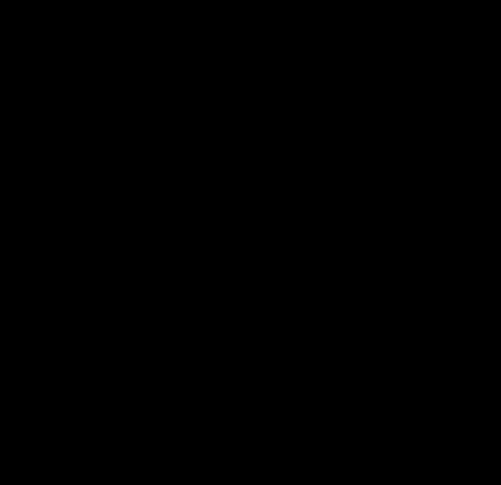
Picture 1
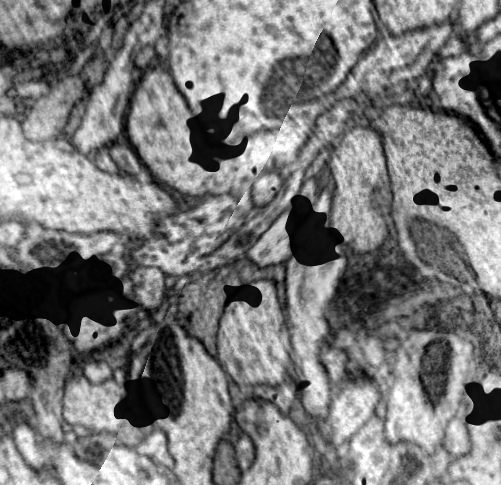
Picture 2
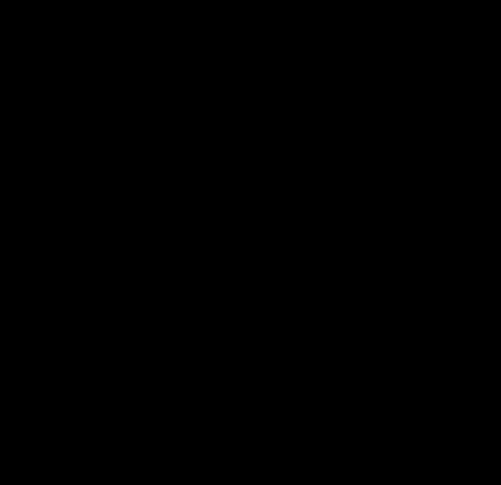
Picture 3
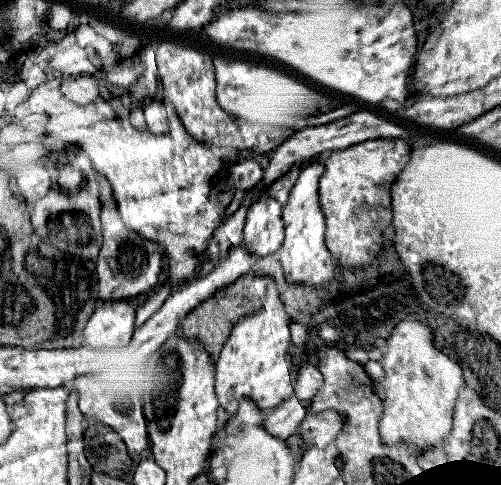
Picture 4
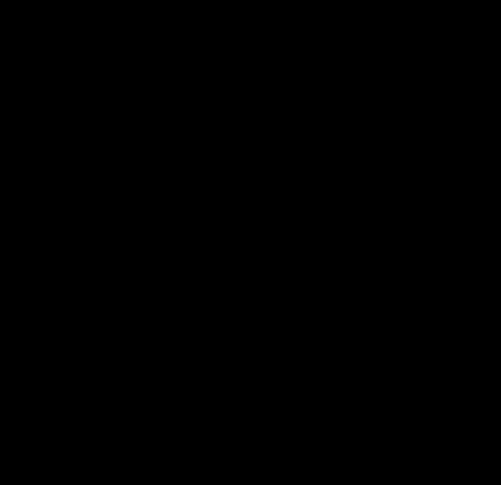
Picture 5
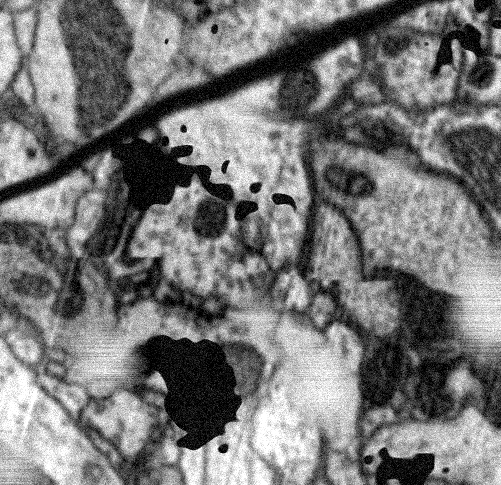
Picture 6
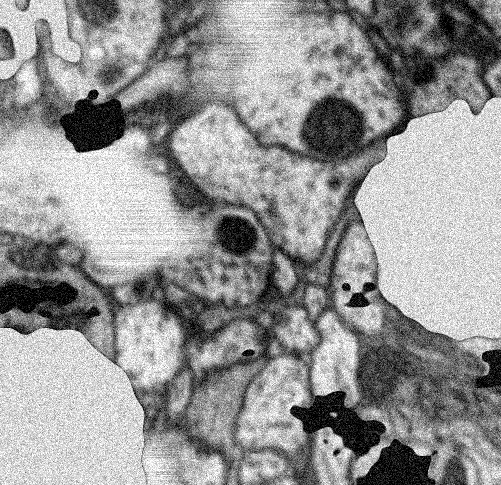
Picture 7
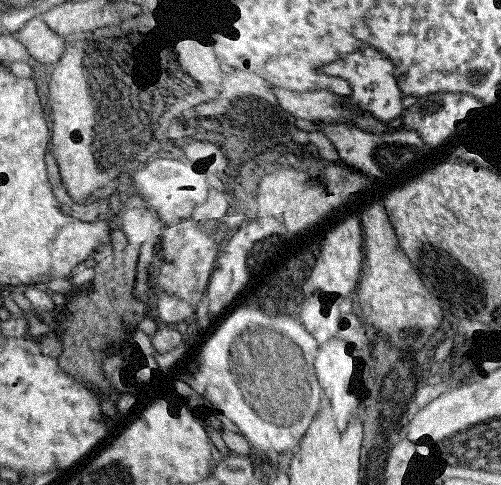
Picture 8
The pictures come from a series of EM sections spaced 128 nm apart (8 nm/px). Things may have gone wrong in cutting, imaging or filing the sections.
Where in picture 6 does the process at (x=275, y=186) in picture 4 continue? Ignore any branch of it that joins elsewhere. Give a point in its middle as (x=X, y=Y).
(x=323, y=312)

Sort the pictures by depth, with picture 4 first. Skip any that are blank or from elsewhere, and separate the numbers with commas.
4, 2, 7, 6, 8

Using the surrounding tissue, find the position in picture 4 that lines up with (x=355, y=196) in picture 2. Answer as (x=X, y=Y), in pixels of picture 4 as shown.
(x=335, y=209)

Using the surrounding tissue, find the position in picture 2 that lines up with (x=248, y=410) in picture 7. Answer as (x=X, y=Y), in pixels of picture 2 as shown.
(x=229, y=349)

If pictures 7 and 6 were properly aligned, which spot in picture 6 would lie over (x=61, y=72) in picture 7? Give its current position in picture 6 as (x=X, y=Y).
(x=52, y=91)

